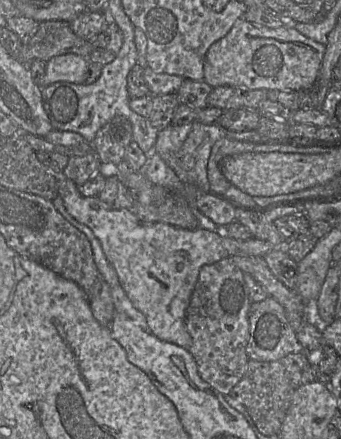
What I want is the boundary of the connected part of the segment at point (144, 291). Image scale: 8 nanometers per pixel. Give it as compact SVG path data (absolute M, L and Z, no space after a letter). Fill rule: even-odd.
M60 177L59 194L67 212L80 223L88 226L100 241L104 254L117 273L119 282L135 308L142 312L151 333L158 339L176 344L189 350L192 338L185 325L186 312L198 280L200 269L232 256L264 256L274 249L267 241L252 237L237 240L222 232L202 228L183 229L166 223L144 223L130 209L109 209L98 196L85 197L70 179Z

